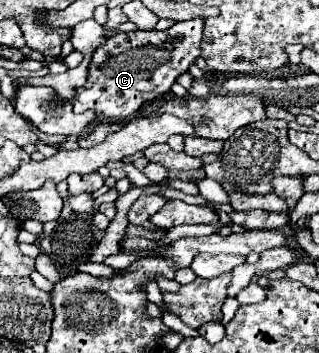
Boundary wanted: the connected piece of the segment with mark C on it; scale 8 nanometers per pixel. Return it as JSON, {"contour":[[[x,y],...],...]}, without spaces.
{"contour":[[[192,18],[192,20],[186,20],[186,22],[176,22],[172,28],[164,30],[164,32],[160,32],[160,30],[150,30],[150,32],[134,30],[134,32],[116,32],[116,34],[108,36],[106,42],[100,48],[96,48],[96,52],[90,60],[86,84],[76,88],[76,94],[74,94],[74,100],[72,100],[74,112],[80,114],[80,112],[86,112],[86,110],[94,110],[102,118],[126,120],[126,118],[132,118],[144,102],[154,100],[164,92],[170,92],[176,78],[180,74],[188,72],[188,68],[202,54],[200,52],[202,24],[204,24],[204,20]]]}

